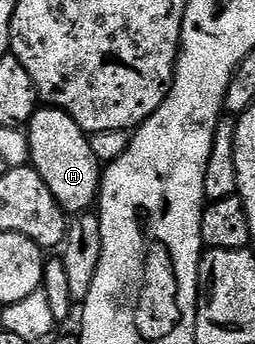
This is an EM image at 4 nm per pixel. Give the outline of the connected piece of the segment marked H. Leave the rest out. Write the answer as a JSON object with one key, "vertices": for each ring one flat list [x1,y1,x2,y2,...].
{"vertices":[[39,107,29,121,27,136,32,168,36,169,39,175,43,175,43,183,47,183,47,187,51,187,51,195,55,195,59,207,69,215,92,210,99,201,103,165,102,162,95,159,95,151,91,151,90,134,84,133,79,127,79,123,75,123,75,119,71,119,71,115,67,115,62,109]]}

